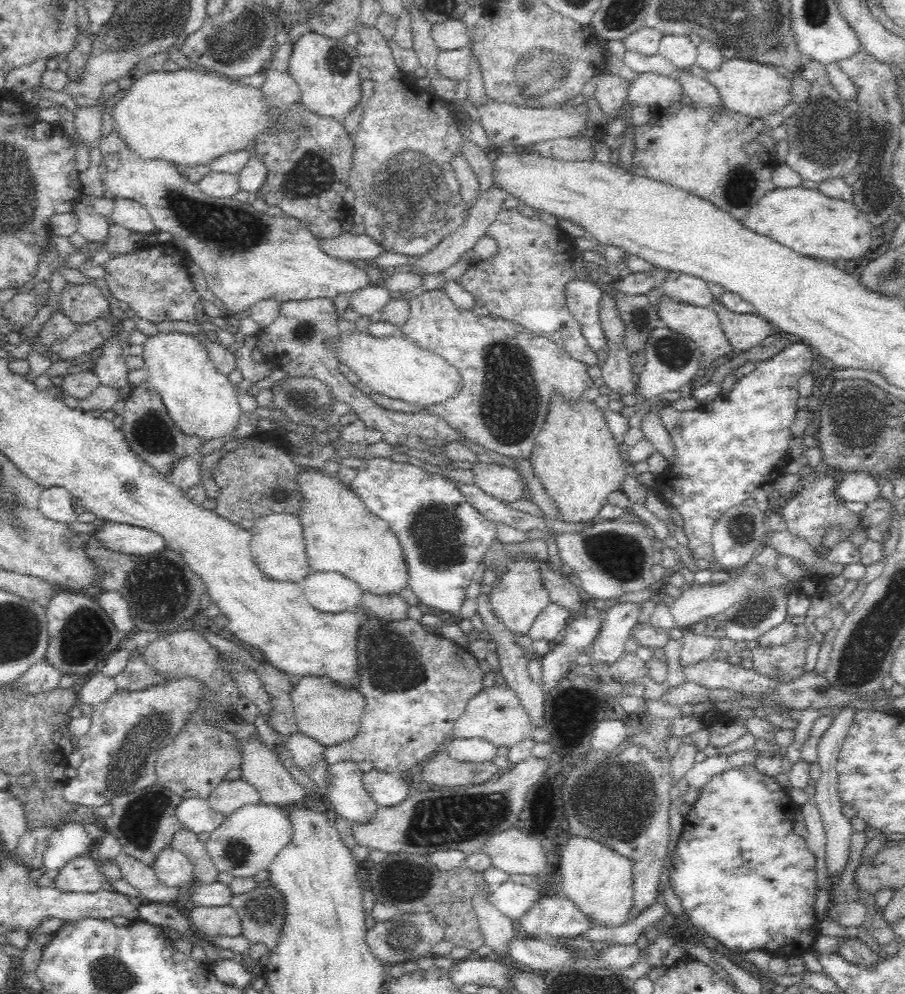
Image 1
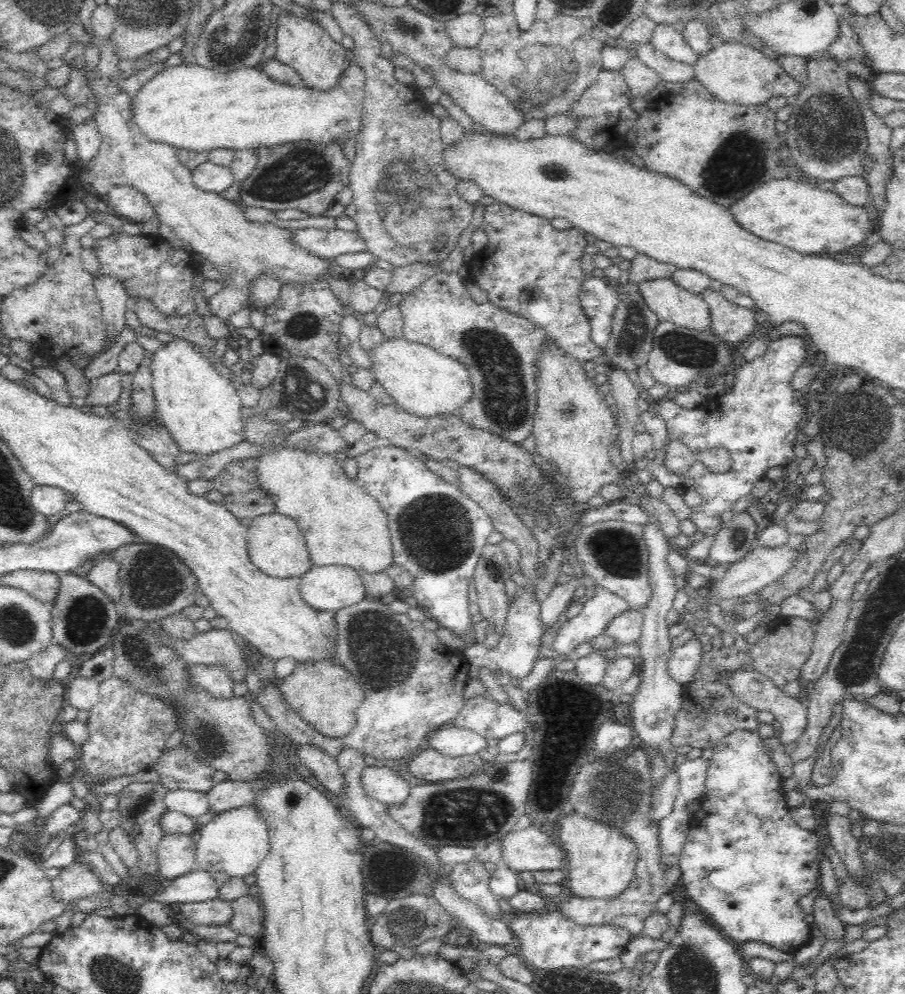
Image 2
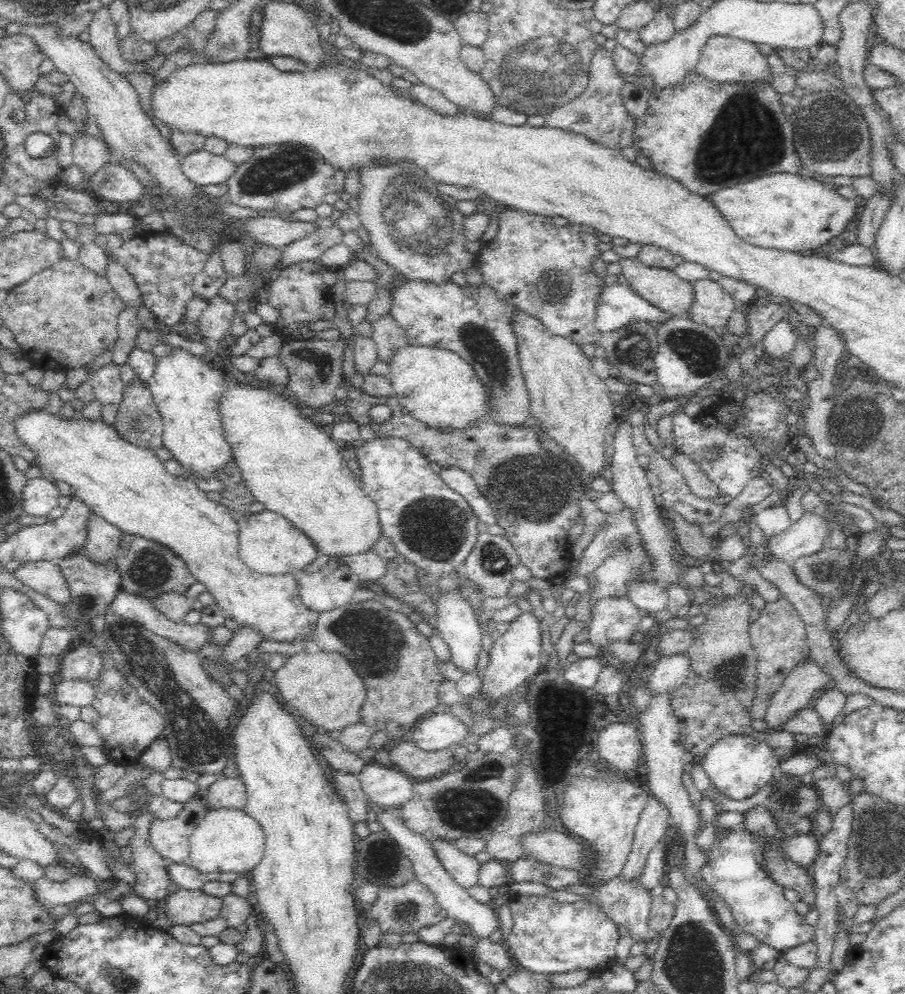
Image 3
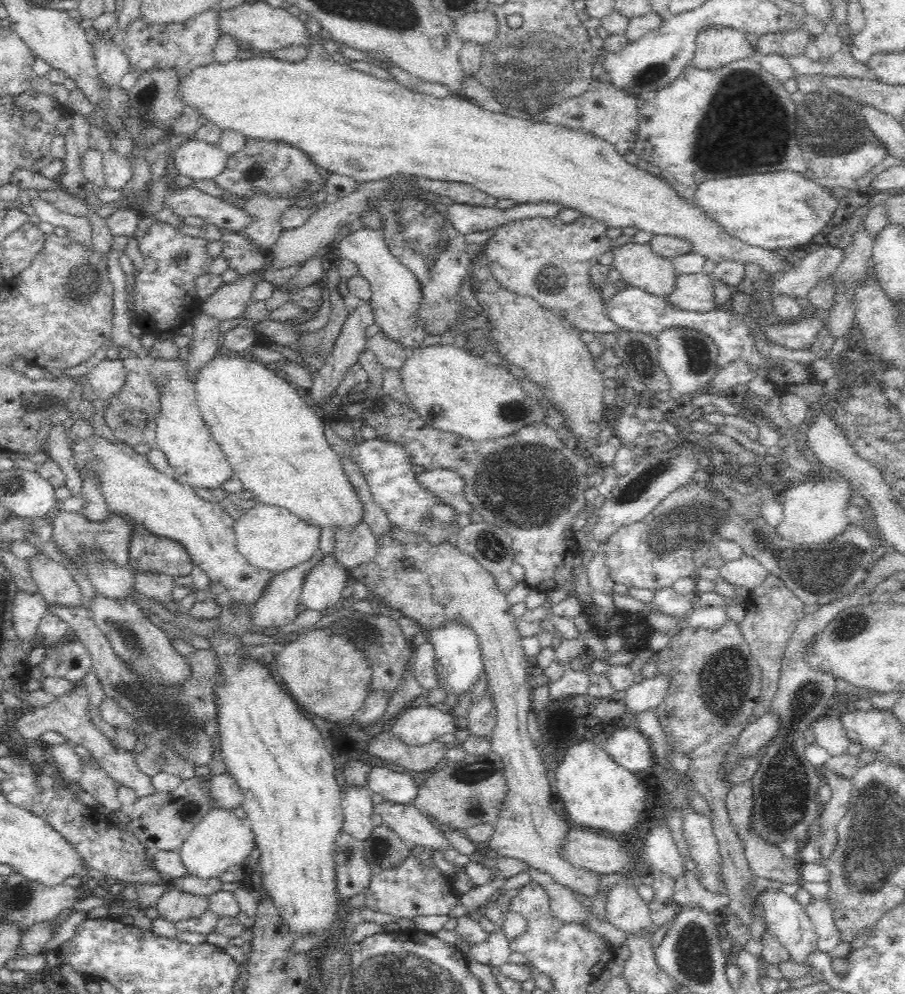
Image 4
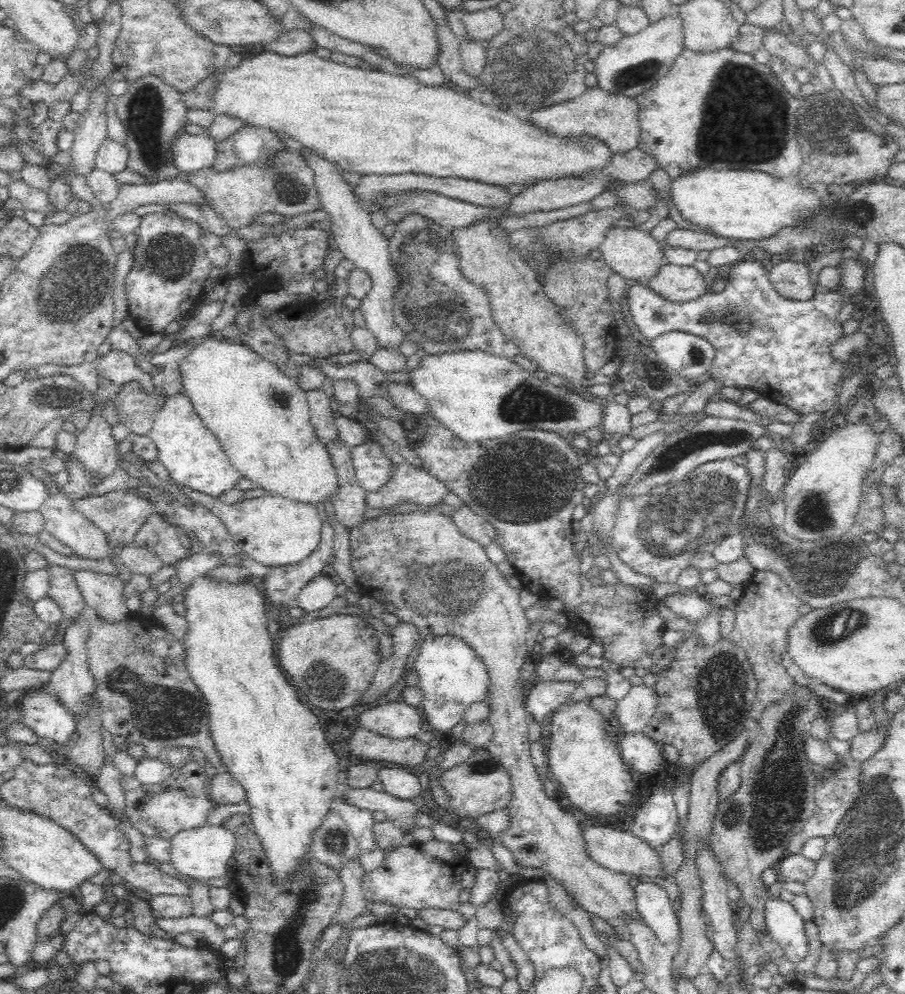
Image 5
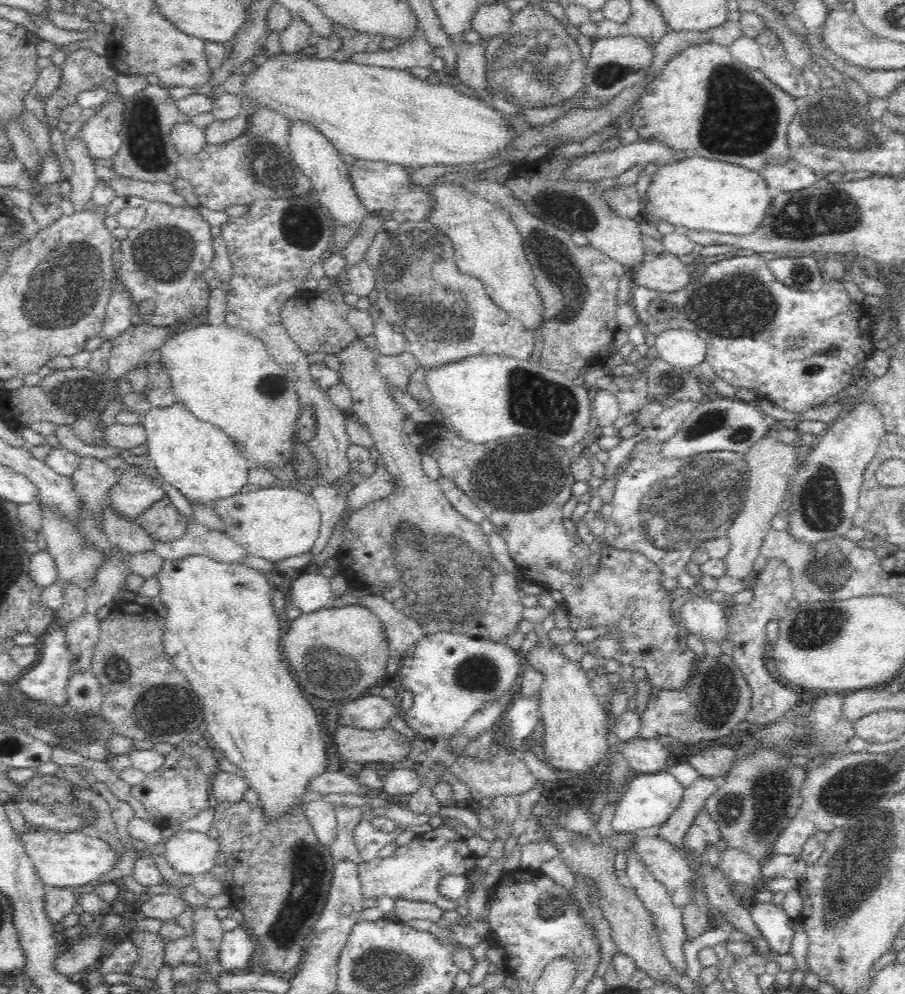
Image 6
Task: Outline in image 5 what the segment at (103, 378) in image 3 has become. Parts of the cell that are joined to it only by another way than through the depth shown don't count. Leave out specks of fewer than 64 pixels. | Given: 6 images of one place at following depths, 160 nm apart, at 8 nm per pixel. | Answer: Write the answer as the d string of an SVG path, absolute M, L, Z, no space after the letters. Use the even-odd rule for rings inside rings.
M111 349L108 354L98 358L93 364L98 374L102 373L106 379L120 385L128 381L137 381L143 373L138 358L126 351Z

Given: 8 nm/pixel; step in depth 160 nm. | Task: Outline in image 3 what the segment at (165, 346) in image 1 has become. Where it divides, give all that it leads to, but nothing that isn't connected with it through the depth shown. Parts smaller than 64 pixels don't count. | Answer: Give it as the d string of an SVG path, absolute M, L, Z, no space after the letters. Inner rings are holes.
M175 349L170 354L157 359L155 371L148 383L154 404L163 420L161 436L163 447L178 461L182 471L190 479L206 480L216 477L217 473L221 472L233 460L230 445L224 438L221 420L217 413L217 403L215 403L219 393L225 388L225 380L220 367L204 363L196 355L192 355L184 349Z

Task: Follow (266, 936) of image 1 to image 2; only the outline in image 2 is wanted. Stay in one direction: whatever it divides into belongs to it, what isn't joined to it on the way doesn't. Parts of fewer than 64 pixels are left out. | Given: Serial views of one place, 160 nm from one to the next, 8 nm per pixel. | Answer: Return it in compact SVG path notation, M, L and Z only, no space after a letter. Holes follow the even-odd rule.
M246 894L229 903L233 910L229 927L236 934L246 934L260 942L263 932L263 910L259 899Z

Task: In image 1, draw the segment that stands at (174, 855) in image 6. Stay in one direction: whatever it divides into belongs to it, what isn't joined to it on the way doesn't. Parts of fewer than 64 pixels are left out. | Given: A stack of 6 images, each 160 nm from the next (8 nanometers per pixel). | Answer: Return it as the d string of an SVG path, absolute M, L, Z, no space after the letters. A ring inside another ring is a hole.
M259 802L249 804L230 813L208 833L205 853L217 871L232 874L234 878L252 878L267 870L276 855L291 839L291 822L280 806Z

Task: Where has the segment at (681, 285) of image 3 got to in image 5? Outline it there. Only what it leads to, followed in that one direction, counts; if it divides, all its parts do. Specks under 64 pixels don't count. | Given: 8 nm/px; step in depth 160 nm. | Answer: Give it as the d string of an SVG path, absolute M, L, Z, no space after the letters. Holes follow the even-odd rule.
M614 226L614 228L606 229L599 250L613 273L618 274L628 283L638 282L646 285L646 281L650 280L658 272L658 268L662 268L666 262L659 243L648 232L640 230L638 226L632 228Z

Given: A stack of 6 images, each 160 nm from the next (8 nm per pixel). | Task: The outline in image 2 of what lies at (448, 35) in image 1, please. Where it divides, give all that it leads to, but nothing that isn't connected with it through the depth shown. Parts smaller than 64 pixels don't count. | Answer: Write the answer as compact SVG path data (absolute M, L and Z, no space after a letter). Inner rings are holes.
M462 14L446 24L453 47L473 48L485 34L483 19L478 14Z

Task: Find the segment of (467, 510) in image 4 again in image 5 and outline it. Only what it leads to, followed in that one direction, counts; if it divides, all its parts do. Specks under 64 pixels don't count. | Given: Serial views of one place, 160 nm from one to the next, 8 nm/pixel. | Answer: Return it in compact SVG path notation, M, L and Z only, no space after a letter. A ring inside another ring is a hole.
M391 464L390 478L378 490L366 493L366 507L378 510L398 504L443 504L449 493L444 483L412 465Z

